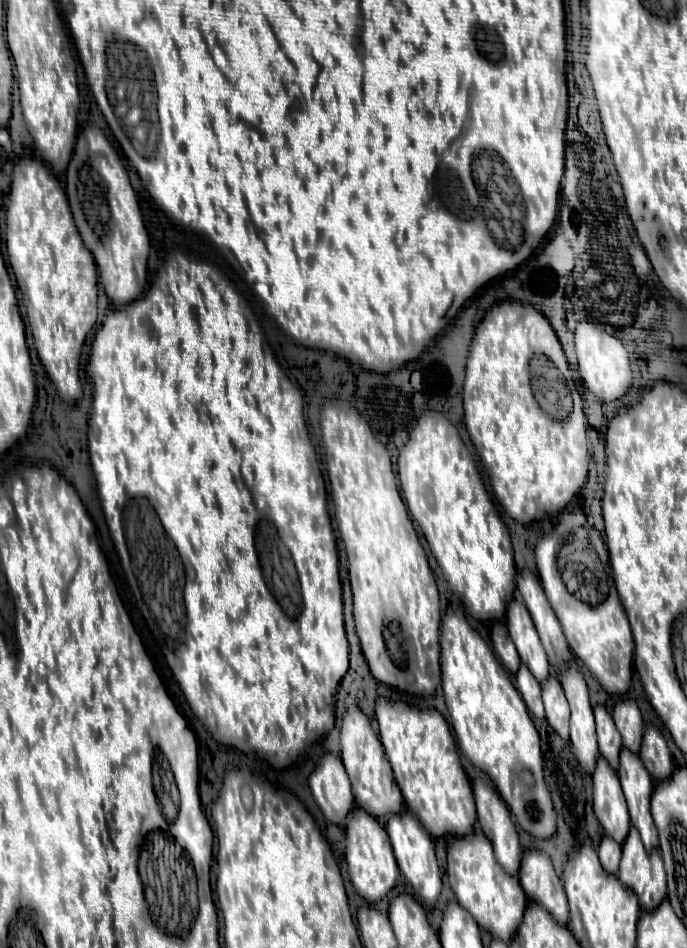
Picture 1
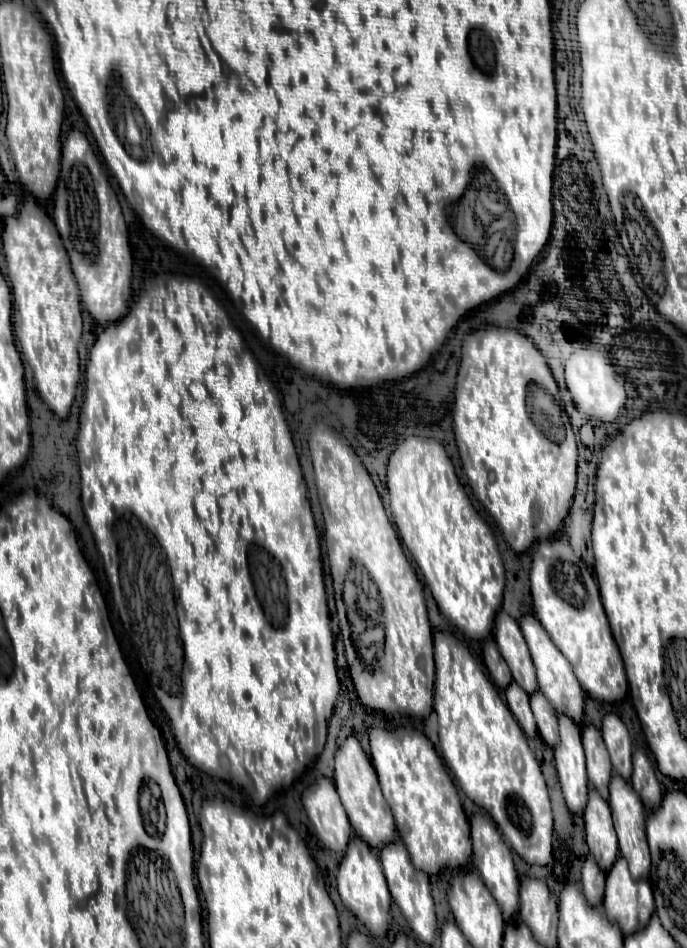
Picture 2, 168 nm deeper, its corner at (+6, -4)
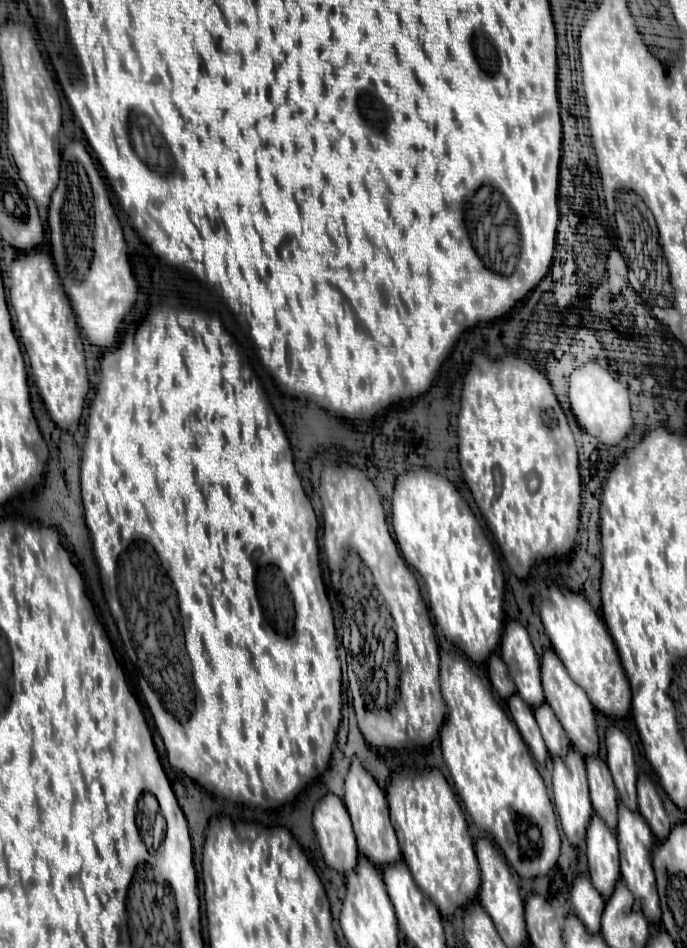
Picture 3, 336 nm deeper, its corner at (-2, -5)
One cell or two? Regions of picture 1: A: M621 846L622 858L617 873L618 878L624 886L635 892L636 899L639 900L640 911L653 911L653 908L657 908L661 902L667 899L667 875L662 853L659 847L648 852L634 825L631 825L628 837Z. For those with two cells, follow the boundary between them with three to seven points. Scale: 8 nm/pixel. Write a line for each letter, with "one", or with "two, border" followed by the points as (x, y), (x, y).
A: one

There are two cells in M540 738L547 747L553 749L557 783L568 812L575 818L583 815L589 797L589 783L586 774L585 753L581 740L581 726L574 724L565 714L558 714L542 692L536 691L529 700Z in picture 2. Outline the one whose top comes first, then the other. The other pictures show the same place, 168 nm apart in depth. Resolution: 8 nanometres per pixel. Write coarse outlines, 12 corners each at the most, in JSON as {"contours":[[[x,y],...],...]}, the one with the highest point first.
{"contours":[[[542,692],[529,700],[540,738],[559,744],[559,714]],[[559,714],[553,749],[568,812],[583,815],[589,797],[581,726]]]}

